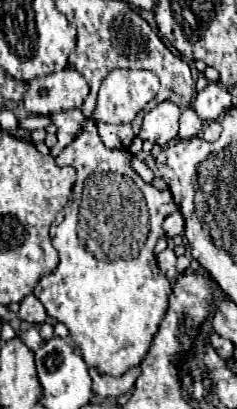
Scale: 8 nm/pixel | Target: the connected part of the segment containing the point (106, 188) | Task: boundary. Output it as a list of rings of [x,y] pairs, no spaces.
[[[112,70],[98,92],[96,108],[90,118],[84,118],[84,132],[78,134],[58,156],[58,166],[72,166],[78,172],[78,184],[82,184],[82,204],[78,210],[74,232],[64,236],[64,214],[56,218],[52,244],[60,254],[60,264],[48,276],[42,276],[34,288],[36,298],[44,304],[48,316],[66,324],[74,346],[80,350],[84,362],[98,374],[122,376],[134,366],[140,366],[148,346],[158,332],[158,326],[168,308],[168,296],[172,292],[168,278],[160,274],[156,266],[154,246],[164,236],[162,222],[176,210],[170,190],[158,190],[146,184],[128,164],[128,152],[124,150],[98,150],[97,121],[108,124],[128,124],[132,118],[156,96],[160,82],[150,70]]]

